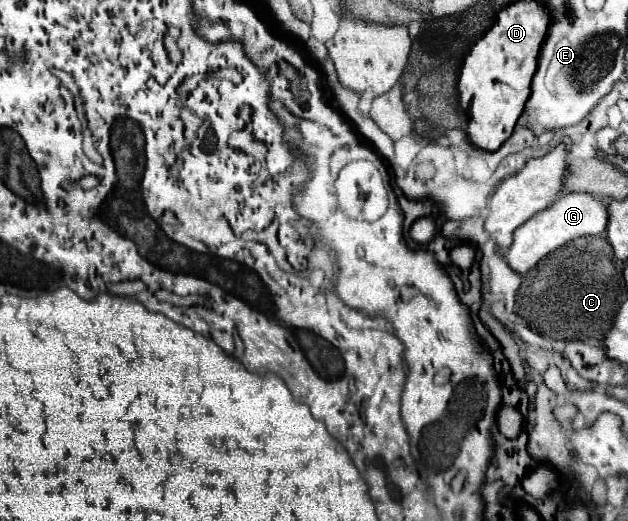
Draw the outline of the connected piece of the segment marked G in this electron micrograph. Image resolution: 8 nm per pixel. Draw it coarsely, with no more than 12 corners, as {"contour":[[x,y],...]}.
{"contour":[[563,193],[513,233],[523,275],[557,247],[603,235],[607,201]]}

